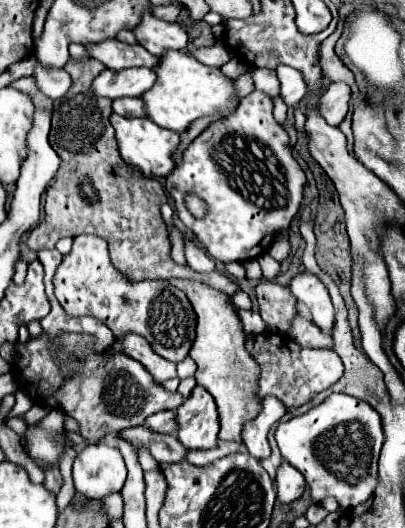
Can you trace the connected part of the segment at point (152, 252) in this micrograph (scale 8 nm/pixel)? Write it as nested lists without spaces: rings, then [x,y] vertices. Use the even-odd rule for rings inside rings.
[[[90,59],[86,63],[70,61],[64,69],[72,77],[72,87],[62,99],[54,101],[50,129],[50,145],[60,157],[60,169],[46,189],[46,217],[42,223],[30,229],[26,245],[32,251],[40,251],[54,247],[60,237],[94,233],[106,239],[112,265],[120,269],[120,273],[124,273],[130,281],[192,279],[232,297],[238,291],[238,285],[224,273],[214,271],[210,275],[202,275],[194,273],[188,265],[172,261],[166,223],[160,215],[162,203],[168,201],[166,191],[160,187],[158,179],[144,179],[138,169],[133,169],[122,161],[110,125],[112,101],[96,97],[90,91],[90,81],[106,67],[100,61]]]

